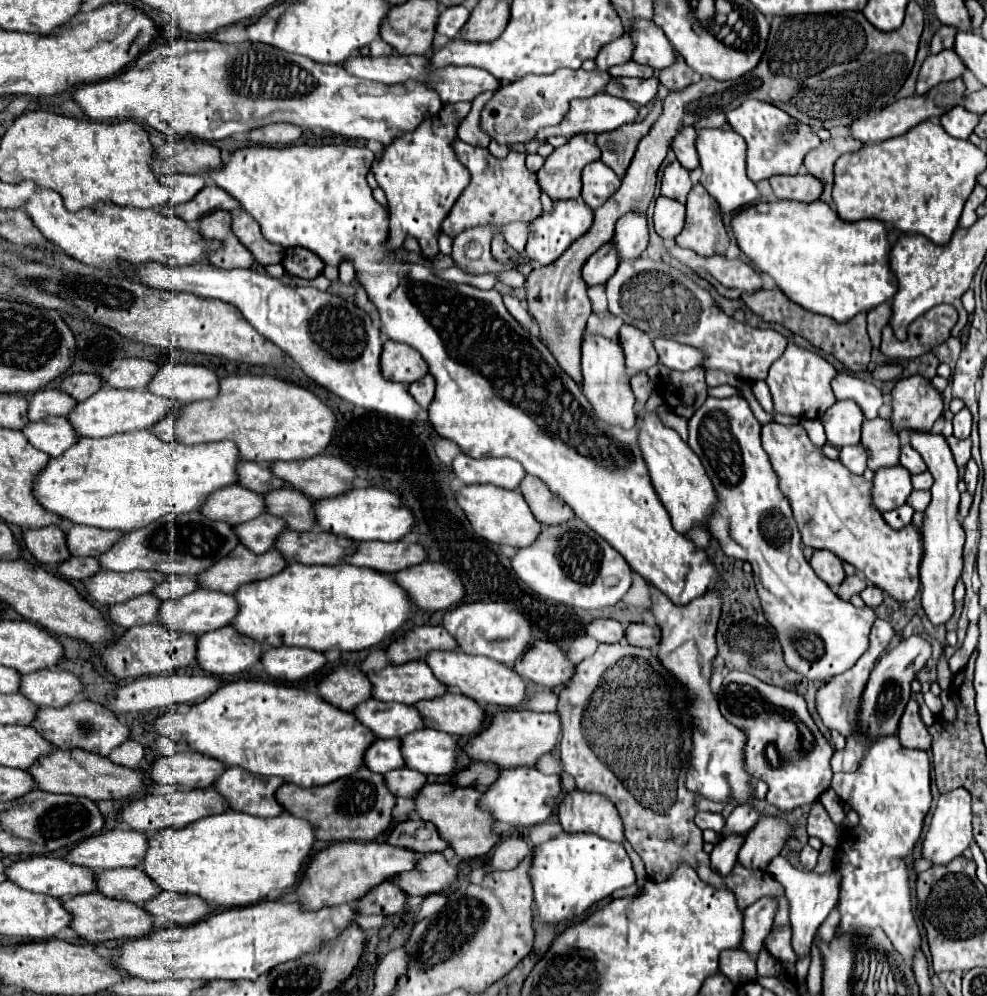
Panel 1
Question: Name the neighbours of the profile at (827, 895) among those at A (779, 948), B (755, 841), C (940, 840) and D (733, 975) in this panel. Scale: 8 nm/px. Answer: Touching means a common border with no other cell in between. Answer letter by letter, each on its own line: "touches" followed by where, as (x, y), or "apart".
A: touches (791, 942)
B: touches (770, 861)
C: apart
D: apart

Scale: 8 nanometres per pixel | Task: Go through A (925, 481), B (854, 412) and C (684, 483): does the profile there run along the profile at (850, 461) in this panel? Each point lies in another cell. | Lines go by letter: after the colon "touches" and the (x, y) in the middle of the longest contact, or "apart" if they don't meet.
A: apart
B: touches (849, 444)
C: apart

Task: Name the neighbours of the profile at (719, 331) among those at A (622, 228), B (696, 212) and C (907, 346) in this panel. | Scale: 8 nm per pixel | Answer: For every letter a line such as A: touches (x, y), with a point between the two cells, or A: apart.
A: touches (631, 259)
B: apart
C: apart

